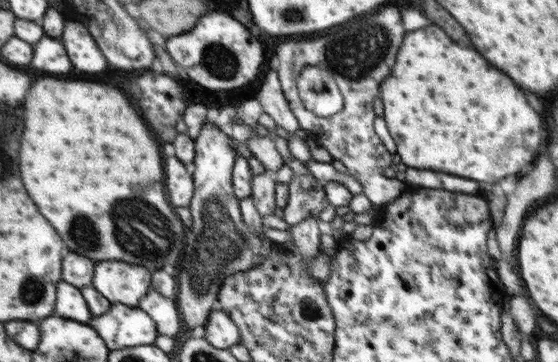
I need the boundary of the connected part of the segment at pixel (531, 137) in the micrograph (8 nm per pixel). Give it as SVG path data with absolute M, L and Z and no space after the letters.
M438 25L412 31L404 37L396 65L380 87L384 116L398 155L408 168L442 171L474 181L498 181L518 173L536 155L542 143L542 117L530 107L526 95L500 71L490 67L474 49L456 45Z

